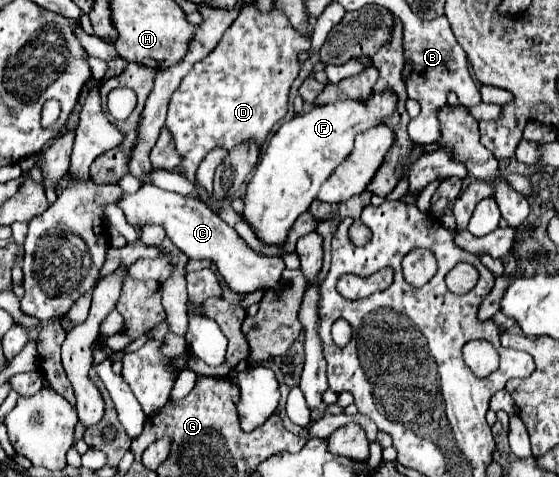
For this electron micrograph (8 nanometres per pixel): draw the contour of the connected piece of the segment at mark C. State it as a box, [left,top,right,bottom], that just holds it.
[118,184,284,294]

